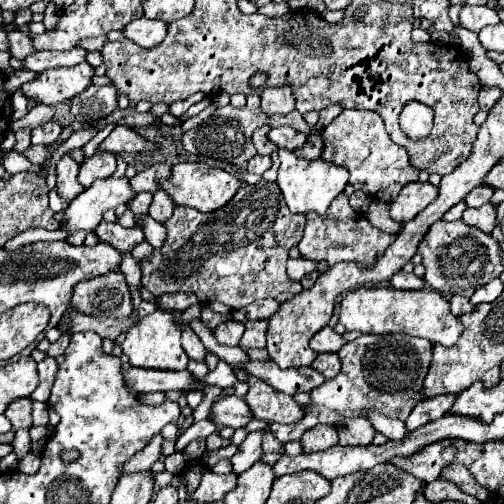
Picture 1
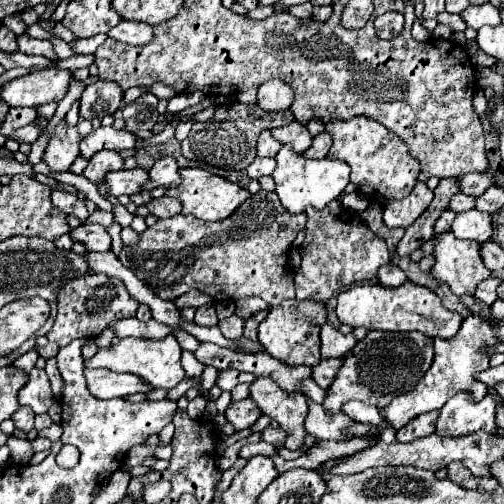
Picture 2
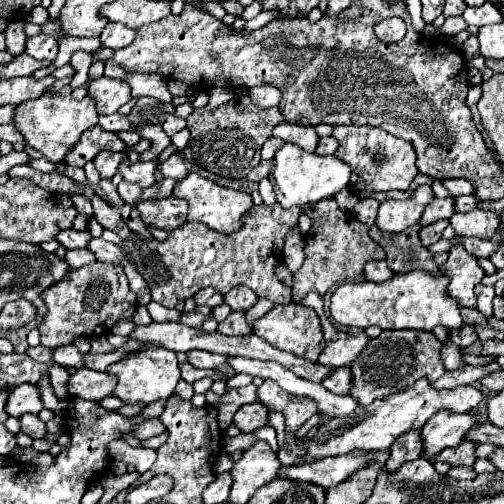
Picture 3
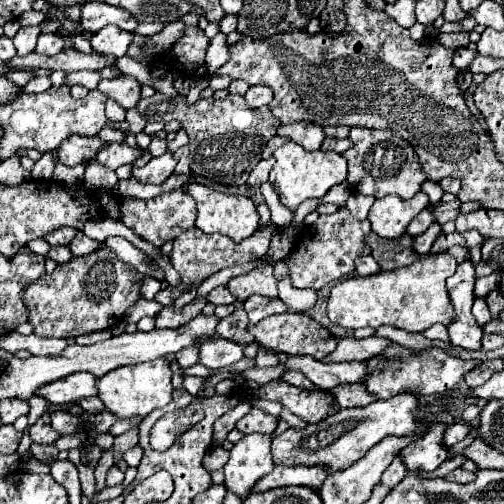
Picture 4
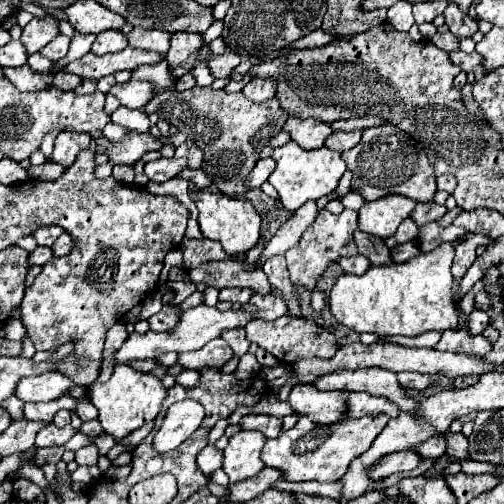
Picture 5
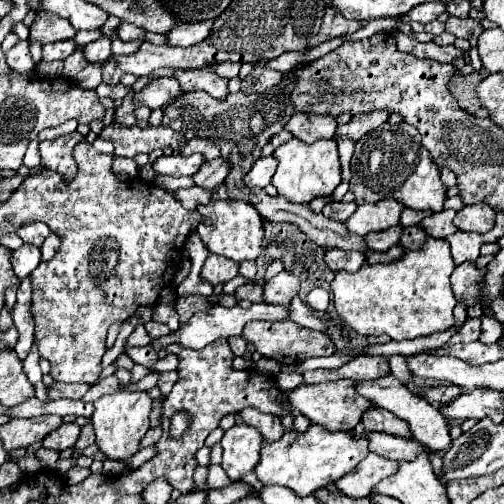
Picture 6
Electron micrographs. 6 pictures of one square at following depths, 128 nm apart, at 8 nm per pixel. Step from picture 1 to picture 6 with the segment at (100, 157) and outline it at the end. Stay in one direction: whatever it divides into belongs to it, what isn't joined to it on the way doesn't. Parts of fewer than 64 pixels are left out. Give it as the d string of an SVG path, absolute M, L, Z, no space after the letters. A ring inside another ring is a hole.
M112 124L110 128L104 128L100 132L104 140L110 140L114 144L114 154L124 156L124 158L134 158L140 152L150 154L156 148L166 148L172 146L174 150L182 150L186 140L182 132L176 132L168 126L146 126L146 128L126 128L120 124Z

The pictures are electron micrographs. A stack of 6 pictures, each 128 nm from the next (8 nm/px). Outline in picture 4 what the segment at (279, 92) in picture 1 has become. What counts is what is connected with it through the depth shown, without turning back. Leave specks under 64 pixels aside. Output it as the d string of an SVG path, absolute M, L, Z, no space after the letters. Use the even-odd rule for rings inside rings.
M250 86L250 90L246 92L244 98L250 108L262 108L262 106L270 104L272 90L268 86Z

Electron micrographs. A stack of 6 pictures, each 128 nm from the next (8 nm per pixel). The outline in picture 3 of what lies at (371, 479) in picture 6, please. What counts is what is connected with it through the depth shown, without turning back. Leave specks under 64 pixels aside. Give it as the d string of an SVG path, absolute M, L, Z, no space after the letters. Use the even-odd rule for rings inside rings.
M446 408L438 410L422 428L424 456L434 456L444 448L456 448L464 440L466 432L470 432L476 426L480 426L476 412L454 414Z

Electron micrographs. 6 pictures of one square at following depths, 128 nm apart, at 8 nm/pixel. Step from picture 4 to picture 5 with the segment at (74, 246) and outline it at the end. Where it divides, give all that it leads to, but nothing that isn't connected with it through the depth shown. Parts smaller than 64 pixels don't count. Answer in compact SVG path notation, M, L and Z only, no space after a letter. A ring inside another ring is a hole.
M64 232L64 234L56 240L56 244L52 246L52 250L56 252L56 256L66 256L66 254L72 252L72 246L74 246L72 236L68 236L68 232Z

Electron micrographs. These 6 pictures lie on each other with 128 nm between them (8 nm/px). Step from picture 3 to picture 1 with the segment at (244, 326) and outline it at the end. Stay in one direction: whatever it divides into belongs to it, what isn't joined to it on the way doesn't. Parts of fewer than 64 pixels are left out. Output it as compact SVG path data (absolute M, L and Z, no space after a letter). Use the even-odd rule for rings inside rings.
M228 320L228 322L220 324L220 326L214 330L214 336L216 336L216 340L218 340L220 344L224 344L224 346L238 346L242 332L244 332L244 326L242 326L240 322Z

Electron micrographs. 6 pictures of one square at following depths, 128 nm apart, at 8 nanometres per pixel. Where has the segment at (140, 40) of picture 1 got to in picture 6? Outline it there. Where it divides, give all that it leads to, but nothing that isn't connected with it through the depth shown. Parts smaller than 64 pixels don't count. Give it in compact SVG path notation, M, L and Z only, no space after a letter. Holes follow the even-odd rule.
M102 36L84 48L84 56L88 62L102 62L108 56L112 56L112 40L108 36Z

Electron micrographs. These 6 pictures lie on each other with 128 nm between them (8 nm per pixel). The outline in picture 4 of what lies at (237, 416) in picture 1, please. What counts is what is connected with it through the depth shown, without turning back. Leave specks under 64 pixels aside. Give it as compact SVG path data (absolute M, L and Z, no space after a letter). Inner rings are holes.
M252 408L244 418L240 418L236 422L236 428L242 434L254 434L254 432L262 432L262 434L272 434L276 428L278 420L266 412L262 412L260 408Z

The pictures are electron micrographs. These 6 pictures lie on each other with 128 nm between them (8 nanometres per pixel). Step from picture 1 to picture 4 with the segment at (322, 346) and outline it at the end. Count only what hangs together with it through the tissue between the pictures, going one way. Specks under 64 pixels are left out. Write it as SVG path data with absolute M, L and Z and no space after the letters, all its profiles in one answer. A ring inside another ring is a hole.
M284 276L278 280L278 298L288 306L292 312L308 312L316 306L318 302L318 292L316 290L304 290L304 288L294 288L290 276ZM338 338L338 346L334 352L330 352L328 356L324 356L324 362L352 362L352 360L368 360L368 356L376 356L380 354L390 340L386 338Z

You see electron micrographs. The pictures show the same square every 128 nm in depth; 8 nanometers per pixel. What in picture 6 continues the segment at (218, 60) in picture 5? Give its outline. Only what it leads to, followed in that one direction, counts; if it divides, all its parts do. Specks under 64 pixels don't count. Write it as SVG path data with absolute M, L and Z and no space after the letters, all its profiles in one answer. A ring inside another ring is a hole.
M220 62L220 64L216 66L216 74L222 76L222 78L226 78L226 80L230 80L230 78L238 76L240 66L242 66L242 64L236 64L236 62Z

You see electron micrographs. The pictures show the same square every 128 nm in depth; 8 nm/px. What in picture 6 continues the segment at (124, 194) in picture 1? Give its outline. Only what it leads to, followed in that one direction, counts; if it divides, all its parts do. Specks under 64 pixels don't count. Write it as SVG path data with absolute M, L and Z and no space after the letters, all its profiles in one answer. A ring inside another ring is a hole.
M172 154L172 156L158 158L152 164L152 168L160 176L192 176L194 172L198 172L202 162L204 162L204 158L200 154L192 154L188 158L184 158L180 154L176 154L176 156Z

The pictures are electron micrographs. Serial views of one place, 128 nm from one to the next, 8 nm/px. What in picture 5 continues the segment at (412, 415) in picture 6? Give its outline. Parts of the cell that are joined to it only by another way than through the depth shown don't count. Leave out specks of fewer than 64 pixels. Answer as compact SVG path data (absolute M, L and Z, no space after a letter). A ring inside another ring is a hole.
M358 368L358 370L336 370L328 374L320 374L314 382L320 390L356 390L370 392L374 396L390 398L400 406L400 410L416 408L416 402L404 394L400 388L396 374L384 368ZM446 432L448 436L448 448L446 452L458 460L468 460L470 458L470 452L468 452L468 438L464 434L452 434L452 432Z

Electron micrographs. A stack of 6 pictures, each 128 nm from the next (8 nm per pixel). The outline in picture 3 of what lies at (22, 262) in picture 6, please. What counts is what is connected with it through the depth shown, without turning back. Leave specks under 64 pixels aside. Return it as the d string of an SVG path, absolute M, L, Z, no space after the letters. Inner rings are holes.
M86 248L84 250L68 250L64 258L68 260L70 268L82 268L82 266L88 266L88 264L96 262L96 256L92 252L88 252Z

